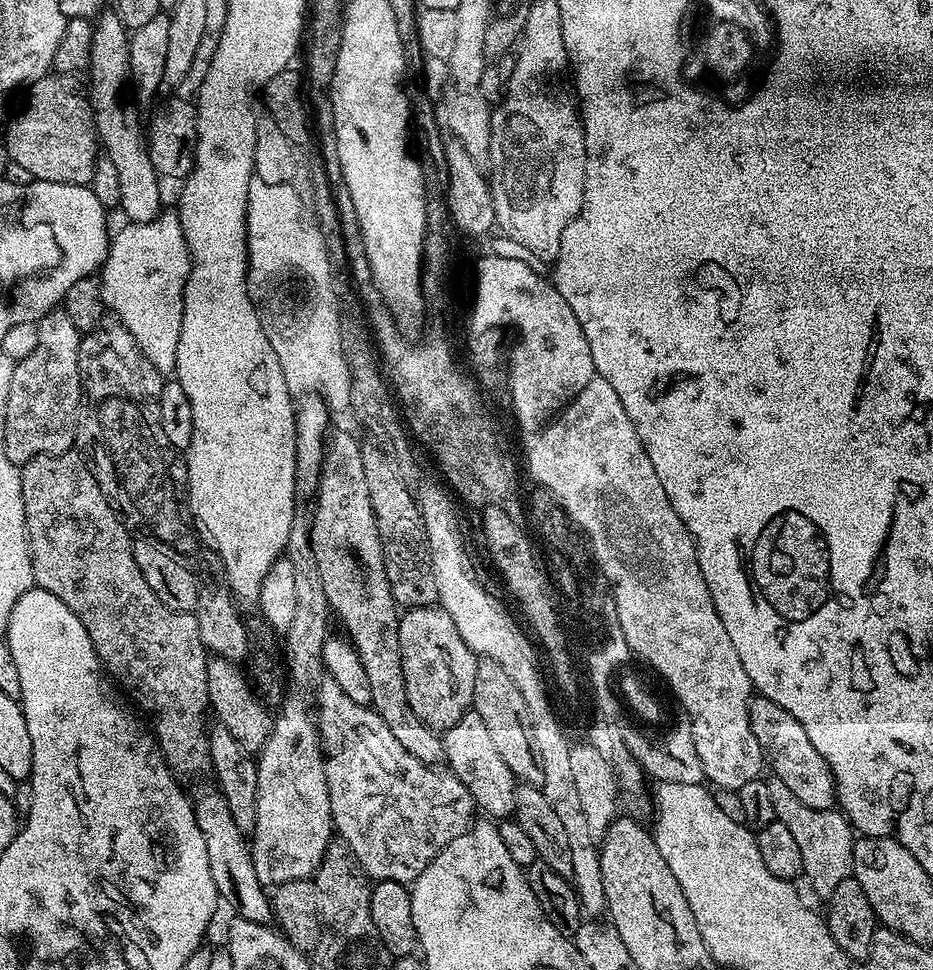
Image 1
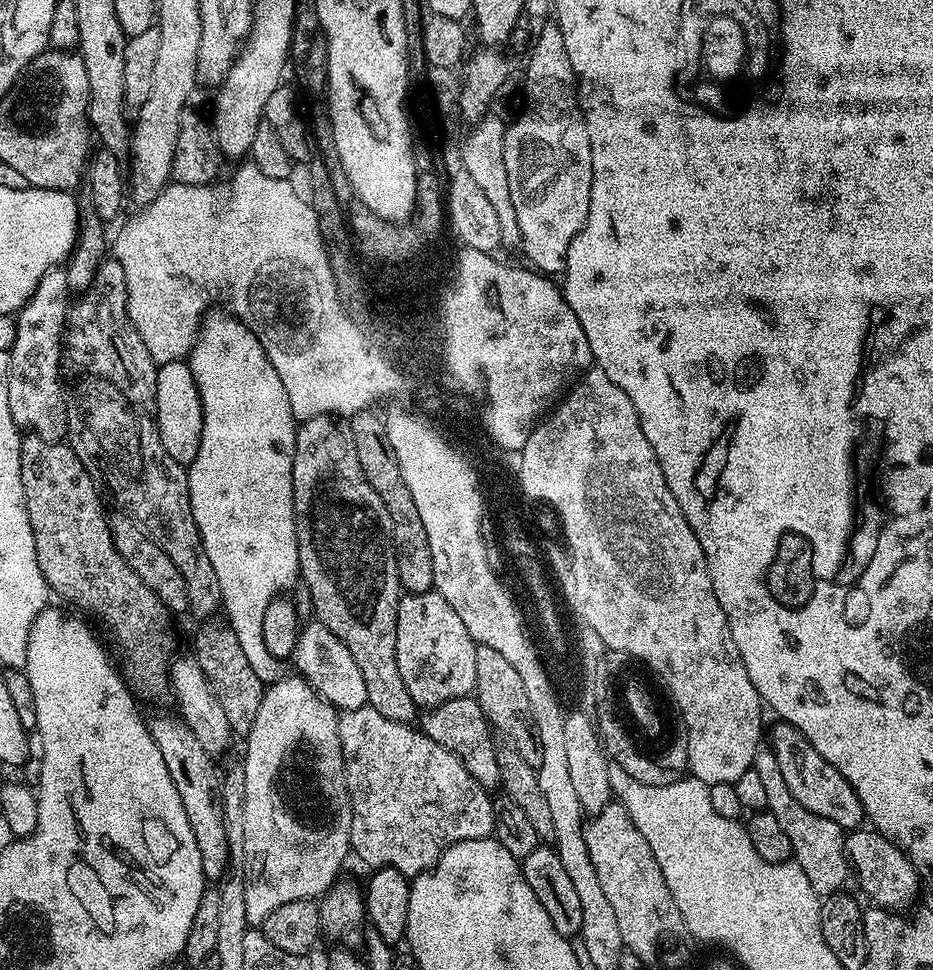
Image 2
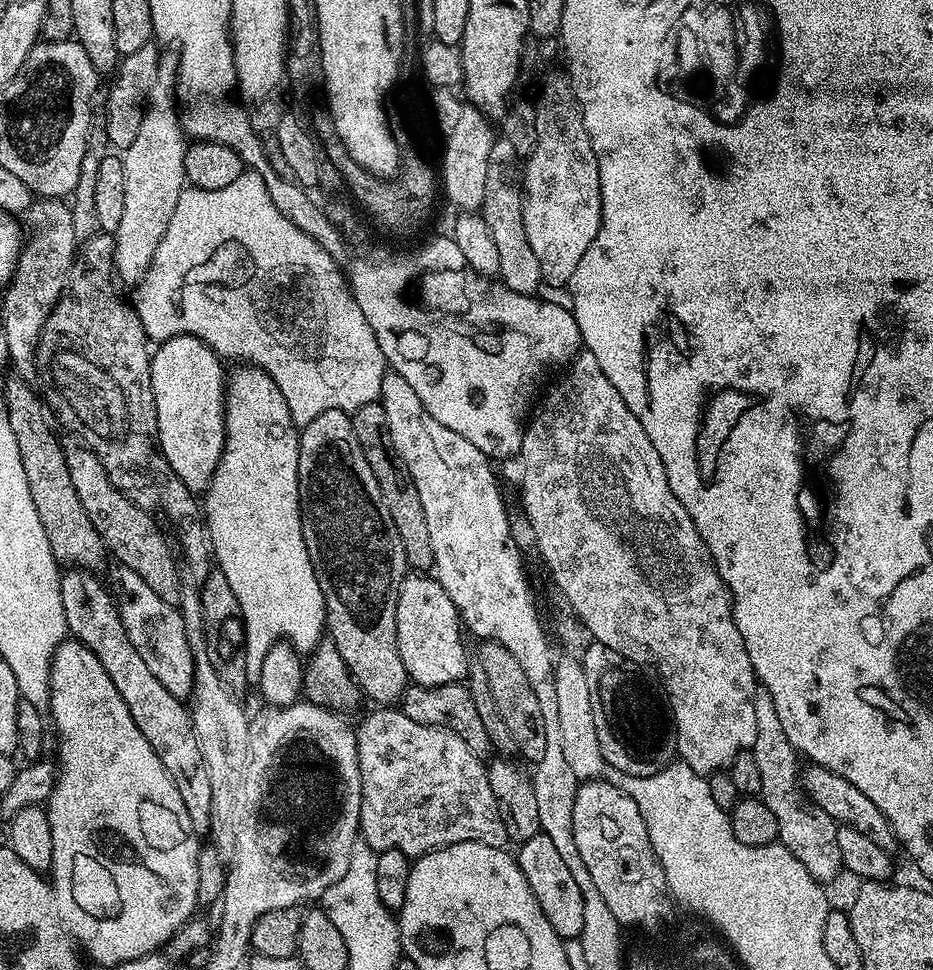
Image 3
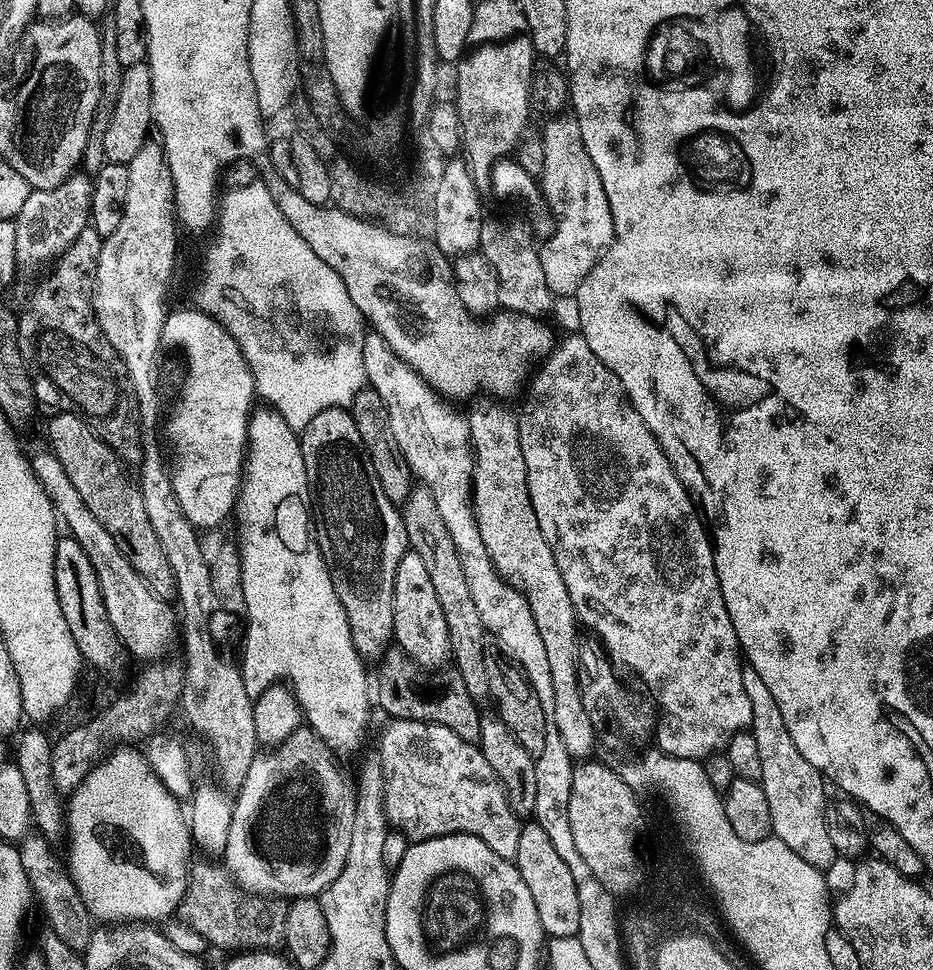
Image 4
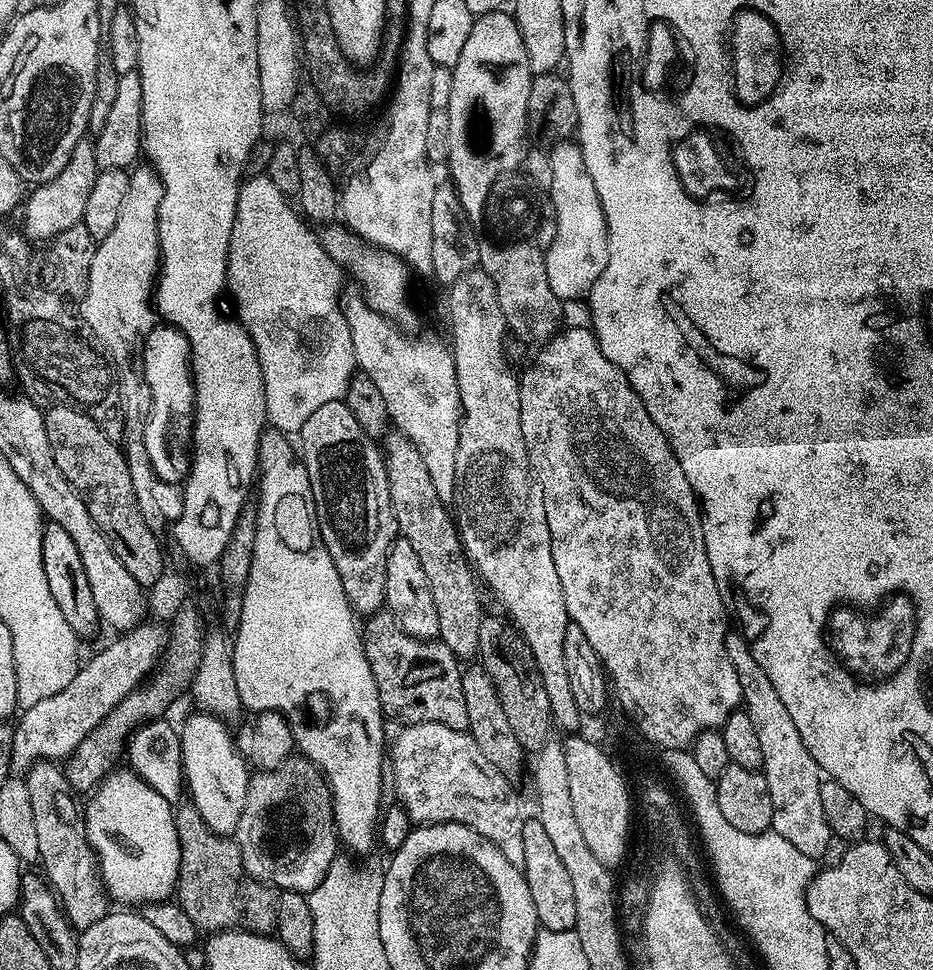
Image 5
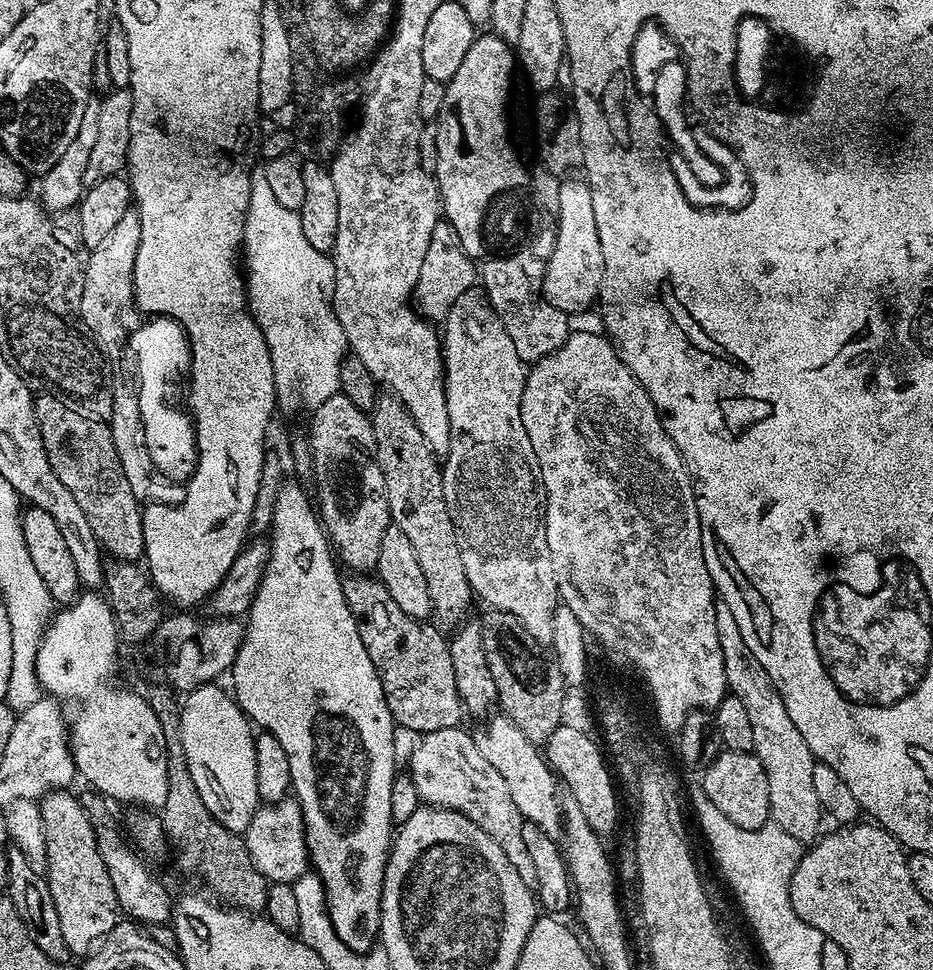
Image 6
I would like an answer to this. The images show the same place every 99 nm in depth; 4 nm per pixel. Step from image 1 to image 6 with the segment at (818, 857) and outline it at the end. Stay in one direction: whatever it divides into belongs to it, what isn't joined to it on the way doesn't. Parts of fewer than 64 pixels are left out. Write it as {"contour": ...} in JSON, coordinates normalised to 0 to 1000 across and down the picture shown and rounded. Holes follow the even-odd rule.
{"contour":[[[775,621],[768,622],[767,636],[770,662],[774,662],[780,708],[798,725],[805,752],[808,753],[808,774],[825,806],[826,848],[842,856],[847,864],[855,864],[859,868],[874,867],[880,857],[878,854],[881,846],[877,819],[872,814],[872,790],[877,785],[868,769],[864,769],[864,761],[860,761],[855,748],[851,748],[851,743],[847,741],[842,724],[838,724],[838,715],[834,715],[825,695],[821,695],[821,687],[817,687],[817,682],[808,678],[808,670],[800,666],[800,658],[795,658],[795,649],[791,649],[787,633],[782,633],[782,625]]]}

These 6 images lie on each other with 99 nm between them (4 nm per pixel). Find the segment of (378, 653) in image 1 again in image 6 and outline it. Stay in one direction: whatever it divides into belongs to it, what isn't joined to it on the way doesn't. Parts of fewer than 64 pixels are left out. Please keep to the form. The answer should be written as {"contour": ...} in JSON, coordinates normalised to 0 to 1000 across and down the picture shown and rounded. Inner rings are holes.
{"contour":[[[361,406],[349,410],[333,429],[334,438],[328,453],[334,465],[341,531],[363,580],[382,592],[398,591],[405,579],[409,551],[418,543],[418,533],[412,490],[402,472],[401,443],[395,426],[384,423],[375,410]]]}

